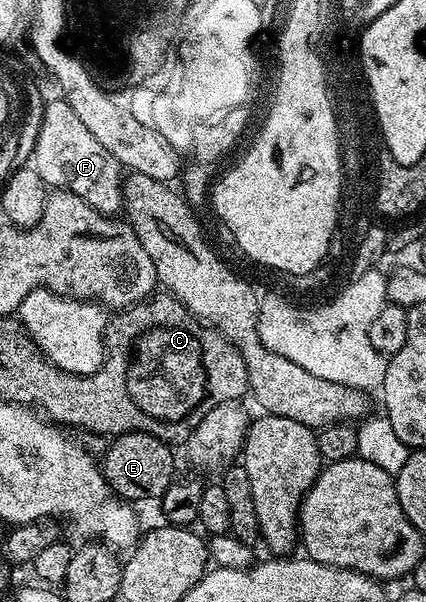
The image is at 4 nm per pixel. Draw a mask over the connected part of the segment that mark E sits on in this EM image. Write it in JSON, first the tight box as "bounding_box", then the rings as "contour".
{"bounding_box":[102,430,177,500],"contour":[[[141,430],[129,434],[118,434],[111,439],[108,451],[102,457],[104,478],[115,493],[125,500],[132,498],[152,498],[158,500],[170,488],[177,477],[176,458],[172,455],[173,447],[169,443],[158,440],[158,436],[150,436]]]}

